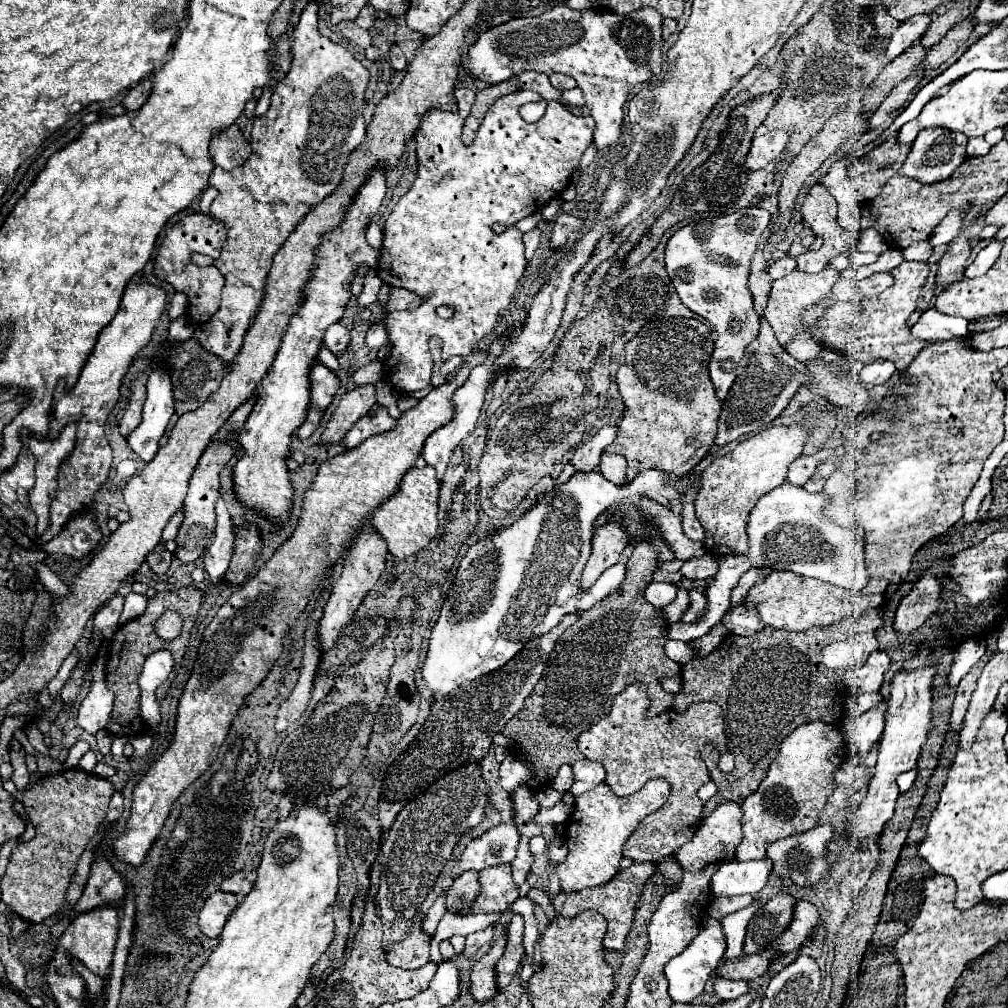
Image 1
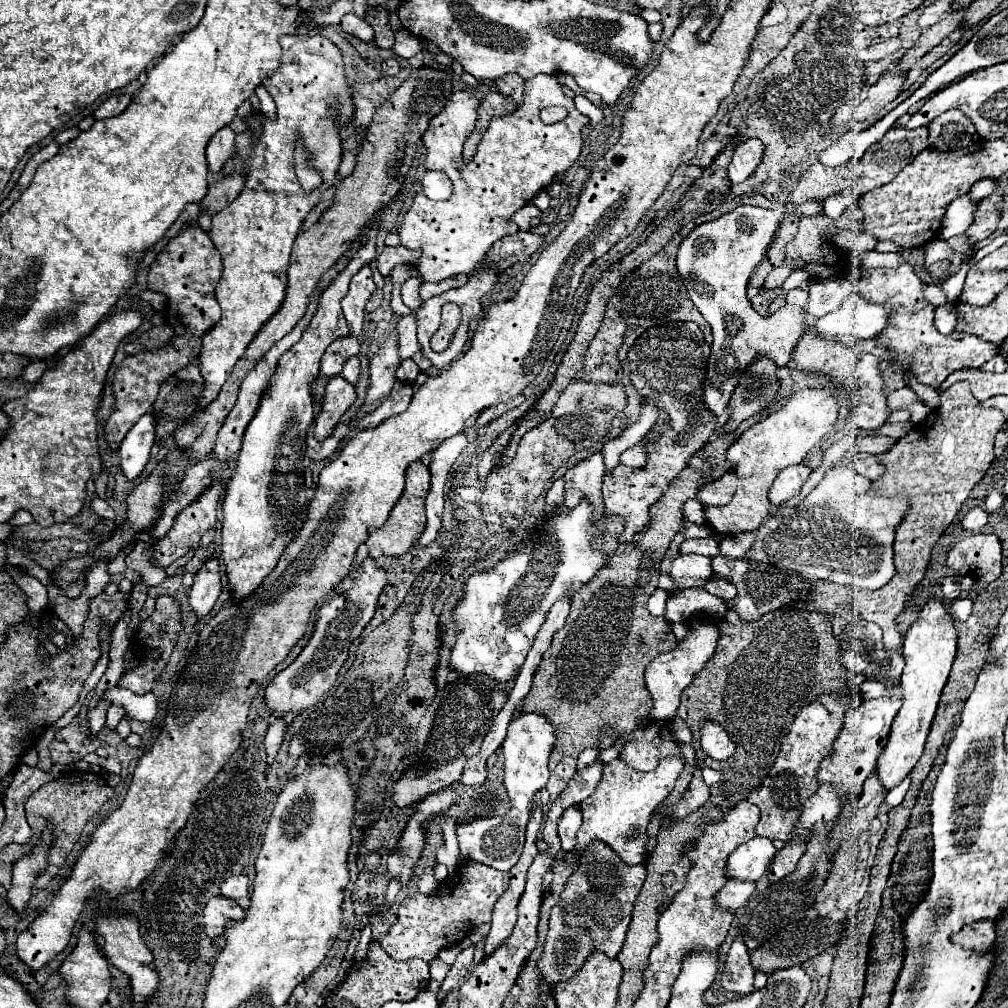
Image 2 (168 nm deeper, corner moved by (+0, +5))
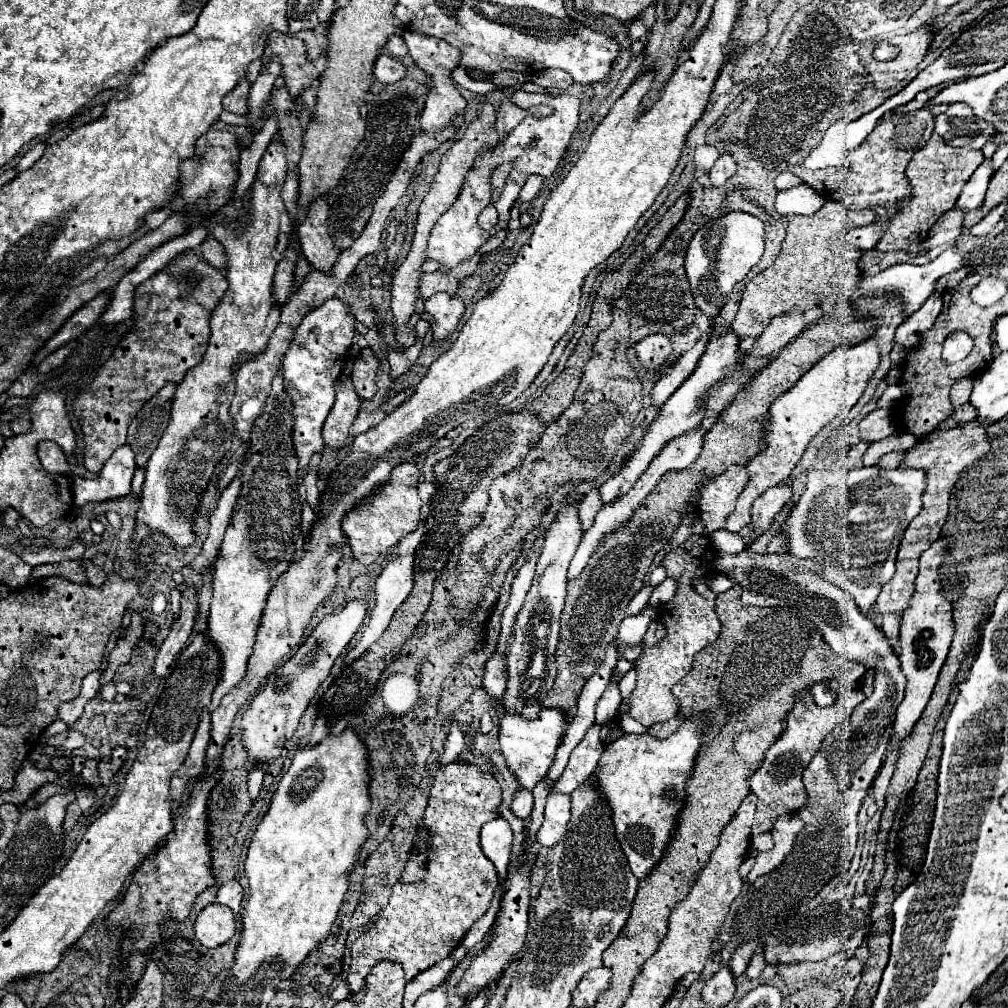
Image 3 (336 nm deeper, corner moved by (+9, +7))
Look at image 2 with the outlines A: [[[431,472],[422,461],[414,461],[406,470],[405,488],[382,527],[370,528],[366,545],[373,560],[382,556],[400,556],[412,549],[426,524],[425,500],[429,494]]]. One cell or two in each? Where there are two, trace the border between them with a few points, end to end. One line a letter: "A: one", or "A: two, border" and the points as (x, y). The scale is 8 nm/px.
A: one

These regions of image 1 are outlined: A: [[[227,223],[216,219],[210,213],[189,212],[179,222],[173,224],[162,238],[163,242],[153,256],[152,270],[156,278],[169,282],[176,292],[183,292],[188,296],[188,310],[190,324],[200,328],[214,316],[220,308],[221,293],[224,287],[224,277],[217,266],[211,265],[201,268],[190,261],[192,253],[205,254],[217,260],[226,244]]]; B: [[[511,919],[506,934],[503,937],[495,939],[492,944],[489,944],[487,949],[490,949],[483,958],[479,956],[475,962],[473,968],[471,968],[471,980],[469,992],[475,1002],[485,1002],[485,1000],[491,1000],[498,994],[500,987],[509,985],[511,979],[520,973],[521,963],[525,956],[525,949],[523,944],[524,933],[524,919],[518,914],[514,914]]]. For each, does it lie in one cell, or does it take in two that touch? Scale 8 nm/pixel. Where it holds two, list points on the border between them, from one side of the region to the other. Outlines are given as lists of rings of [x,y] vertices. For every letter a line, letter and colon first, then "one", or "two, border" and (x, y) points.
A: one
B: two, border (505, 936), (505, 947), (494, 967), (495, 983), (499, 987)

